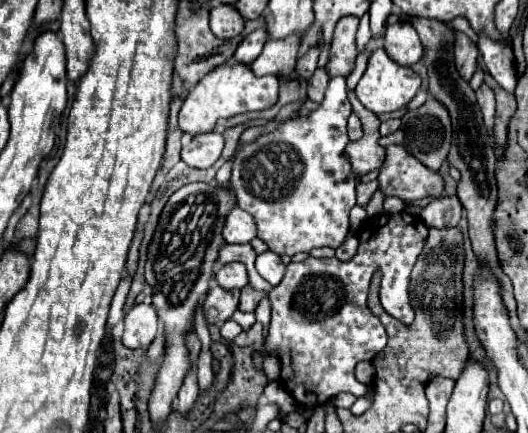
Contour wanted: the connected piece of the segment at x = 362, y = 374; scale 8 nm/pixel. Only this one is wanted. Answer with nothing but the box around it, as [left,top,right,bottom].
[355,363,375,383]

